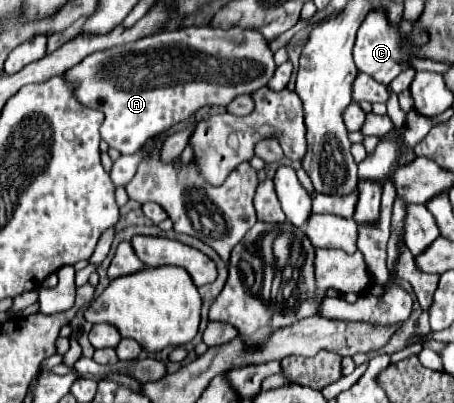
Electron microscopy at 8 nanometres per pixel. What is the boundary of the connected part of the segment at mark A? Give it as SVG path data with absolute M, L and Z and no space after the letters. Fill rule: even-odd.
M186 27L92 53L68 69L66 77L78 83L76 97L82 105L106 115L100 127L102 139L126 155L206 105L228 105L238 95L266 87L274 69L274 53L258 31Z

